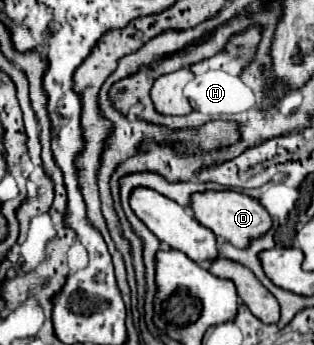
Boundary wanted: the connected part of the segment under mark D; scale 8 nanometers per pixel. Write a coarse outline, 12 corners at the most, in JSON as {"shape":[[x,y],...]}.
{"shape":[[239,192],[191,198],[195,218],[235,248],[265,236],[271,214]]}

